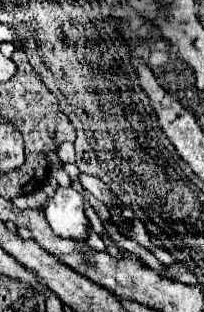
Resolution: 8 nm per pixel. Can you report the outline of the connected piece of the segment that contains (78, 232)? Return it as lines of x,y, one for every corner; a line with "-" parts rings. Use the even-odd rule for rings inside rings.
56,187
54,197
46,203
46,219
52,231
60,237
72,237
82,241
86,237
84,199
72,187

